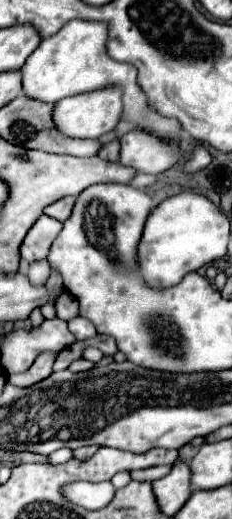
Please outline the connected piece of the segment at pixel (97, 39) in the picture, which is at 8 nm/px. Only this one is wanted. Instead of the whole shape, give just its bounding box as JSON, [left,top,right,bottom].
[21,19,181,139]

